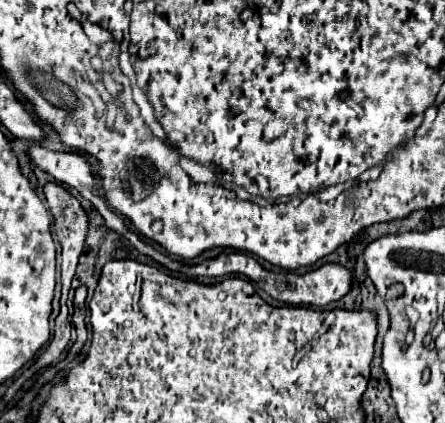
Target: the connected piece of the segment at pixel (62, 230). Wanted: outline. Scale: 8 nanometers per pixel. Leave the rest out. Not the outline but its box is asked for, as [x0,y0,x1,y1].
[44,182,88,272]

